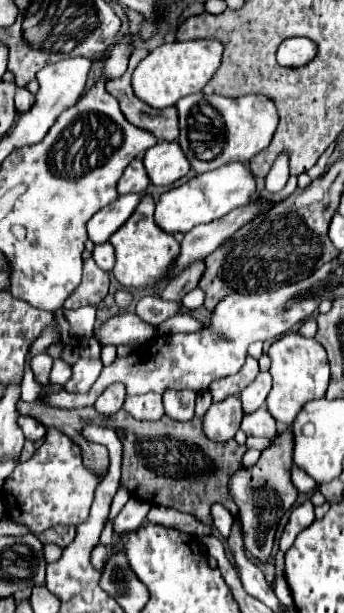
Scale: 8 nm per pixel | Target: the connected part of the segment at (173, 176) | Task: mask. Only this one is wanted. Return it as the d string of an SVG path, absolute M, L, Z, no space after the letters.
M160 141L144 153L144 167L154 185L172 185L182 179L190 171L190 163L186 161L180 145Z

